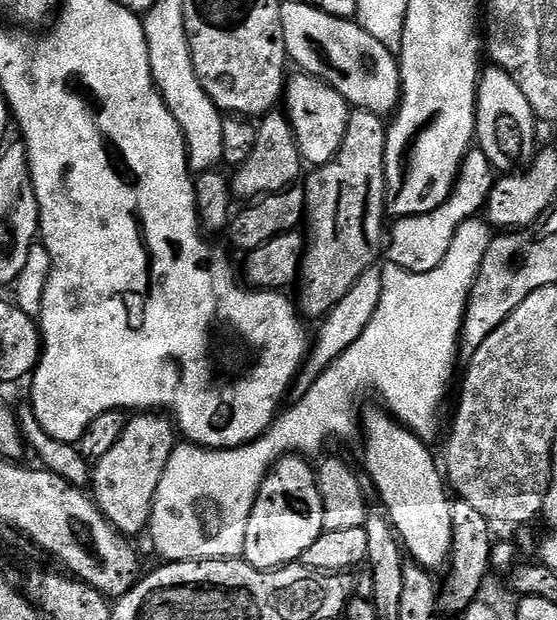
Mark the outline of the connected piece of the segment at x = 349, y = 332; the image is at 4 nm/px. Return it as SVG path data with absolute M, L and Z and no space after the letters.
M376 263L366 271L362 272L358 280L354 282L354 287L350 288L346 296L335 305L328 315L325 315L318 336L314 338L309 349L309 354L304 361L304 366L299 376L293 382L290 396L293 401L301 399L313 387L322 374L346 350L354 344L358 337L362 336L366 325L373 319L374 312L377 311L378 302L382 296L382 274L383 267Z

